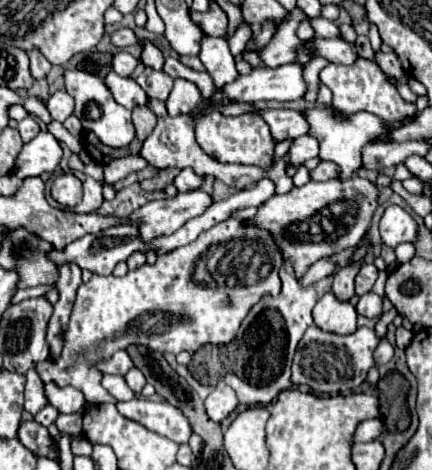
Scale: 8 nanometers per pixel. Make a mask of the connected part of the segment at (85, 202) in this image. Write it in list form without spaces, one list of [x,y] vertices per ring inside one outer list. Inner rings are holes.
[[[73,172],[73,174],[83,182],[83,200],[73,208],[73,212],[79,212],[79,214],[95,212],[103,204],[101,184],[97,184],[91,176],[85,176],[83,172]]]

